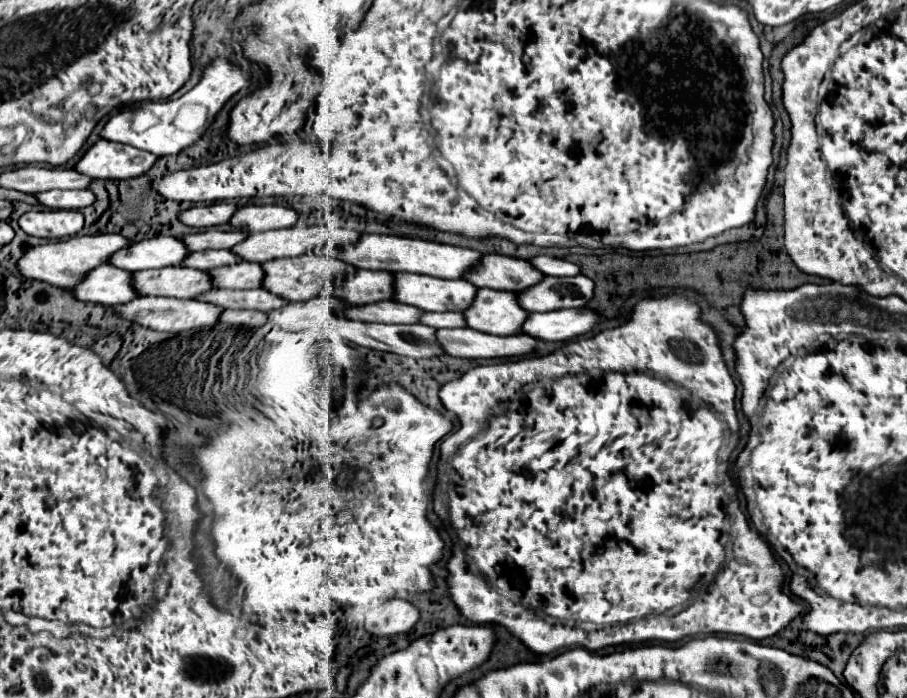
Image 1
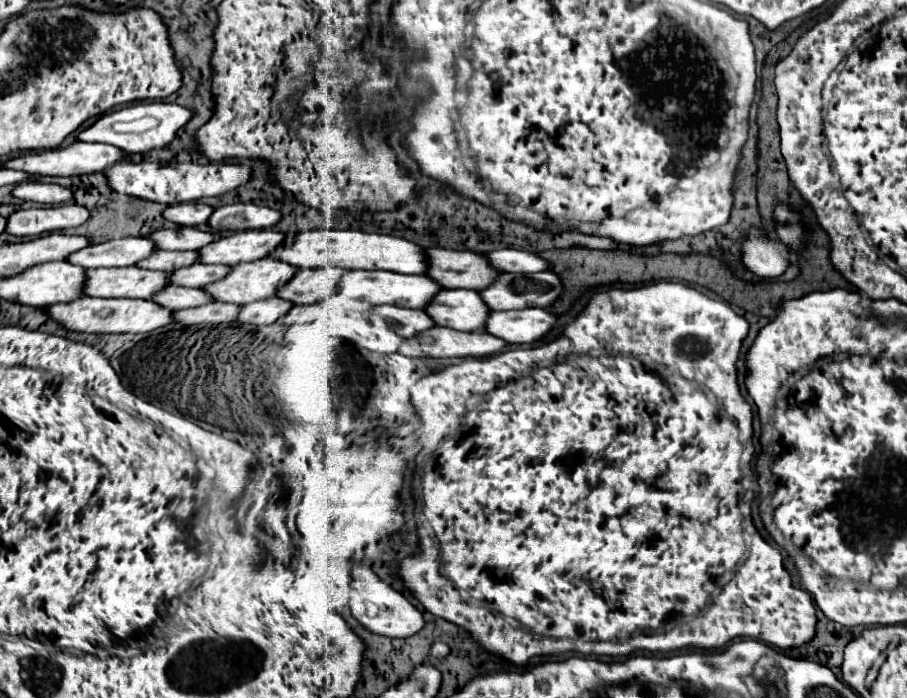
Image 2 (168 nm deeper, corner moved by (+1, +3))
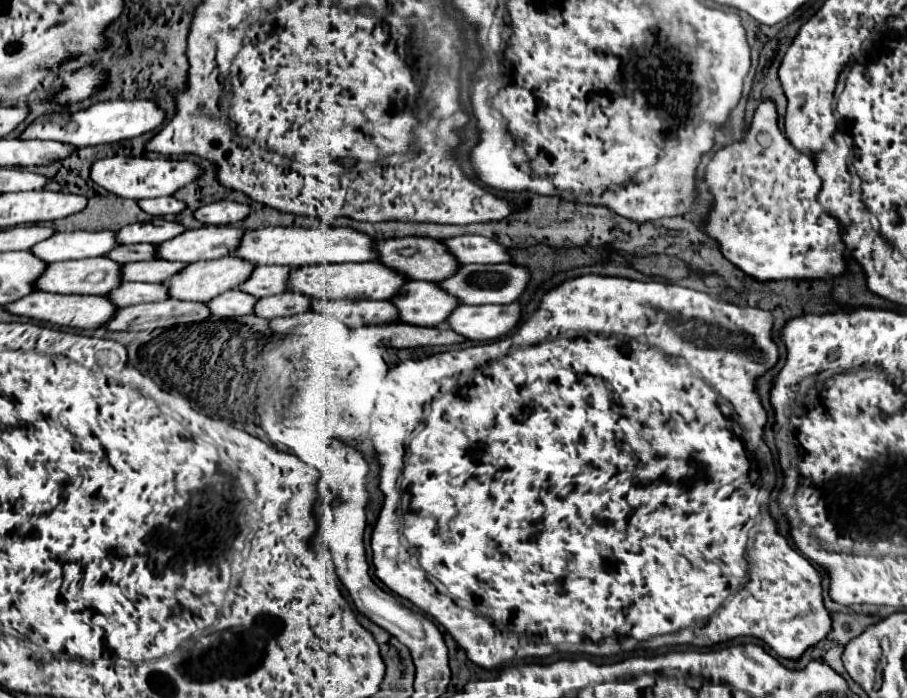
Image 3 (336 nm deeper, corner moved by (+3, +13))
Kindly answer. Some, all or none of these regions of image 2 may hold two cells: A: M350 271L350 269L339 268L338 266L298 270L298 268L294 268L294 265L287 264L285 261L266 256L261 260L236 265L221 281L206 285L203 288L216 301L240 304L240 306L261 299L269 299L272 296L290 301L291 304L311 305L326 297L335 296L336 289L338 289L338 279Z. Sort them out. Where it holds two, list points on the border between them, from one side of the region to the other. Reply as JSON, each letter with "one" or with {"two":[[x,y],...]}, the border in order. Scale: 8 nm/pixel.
{"A":{"two":[[298,270],[277,291],[277,295]]}}

